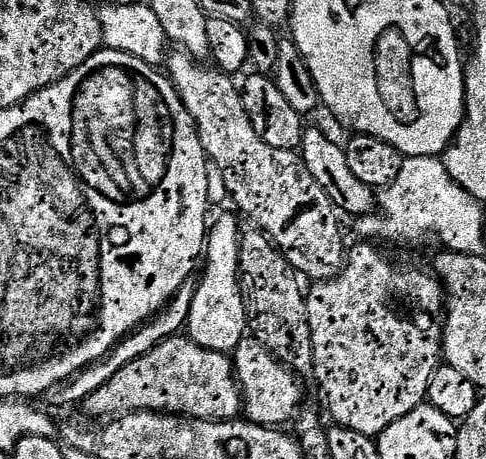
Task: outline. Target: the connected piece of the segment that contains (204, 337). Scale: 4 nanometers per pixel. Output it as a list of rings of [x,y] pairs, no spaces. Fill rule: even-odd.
[[[223,215],[219,220],[214,220],[213,226],[210,228],[207,245],[205,248],[205,264],[207,268],[203,271],[203,280],[199,283],[199,288],[195,291],[195,296],[191,299],[191,312],[187,315],[187,327],[190,338],[196,343],[200,343],[202,347],[208,347],[214,351],[222,351],[224,353],[234,352],[235,346],[245,338],[247,331],[247,314],[245,313],[245,305],[243,304],[243,294],[239,288],[239,236],[241,234],[241,226],[231,215]]]

